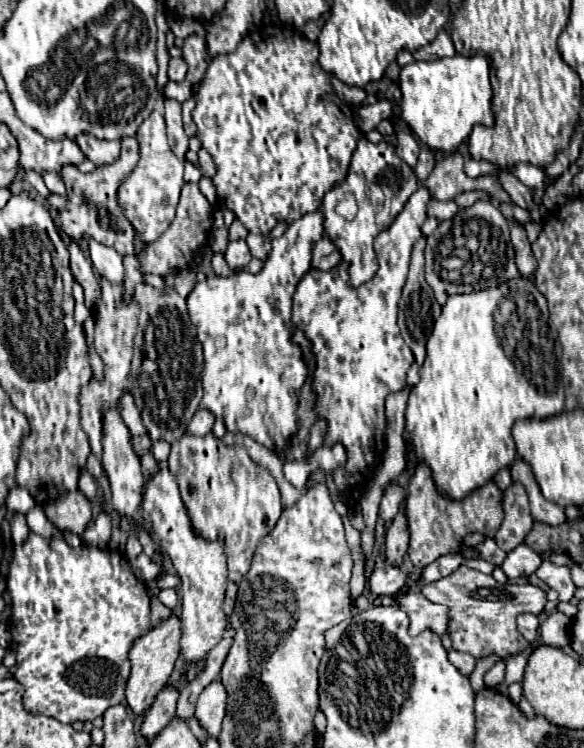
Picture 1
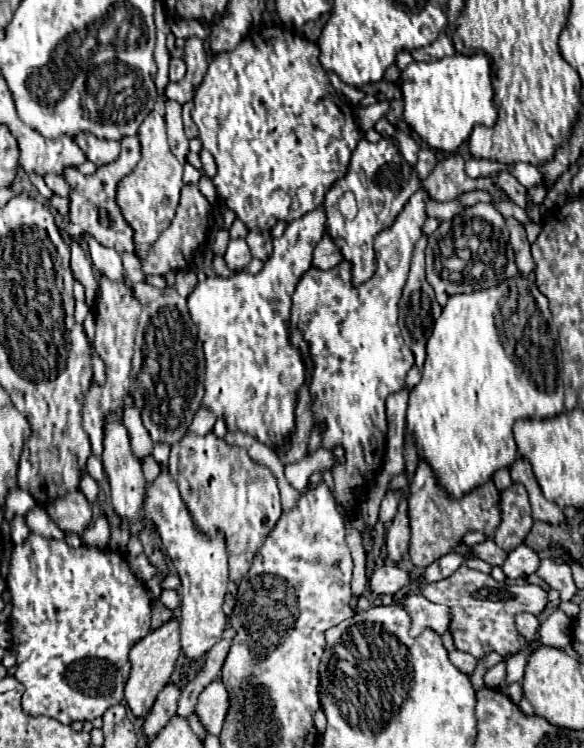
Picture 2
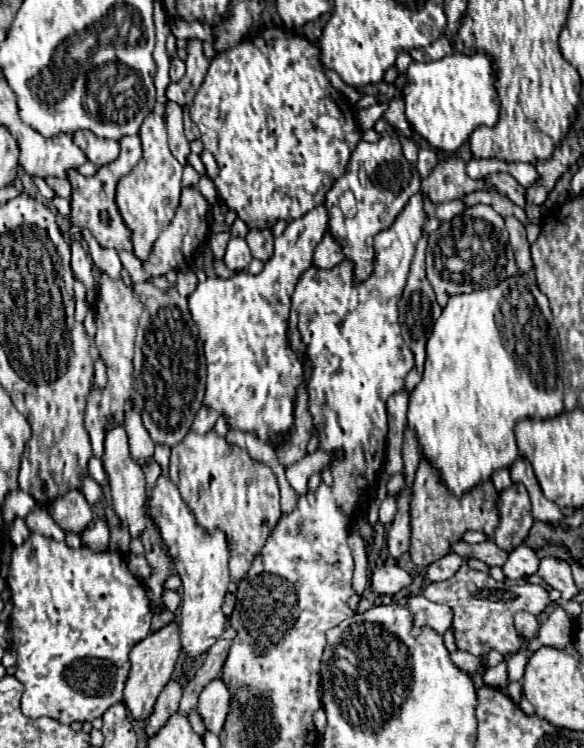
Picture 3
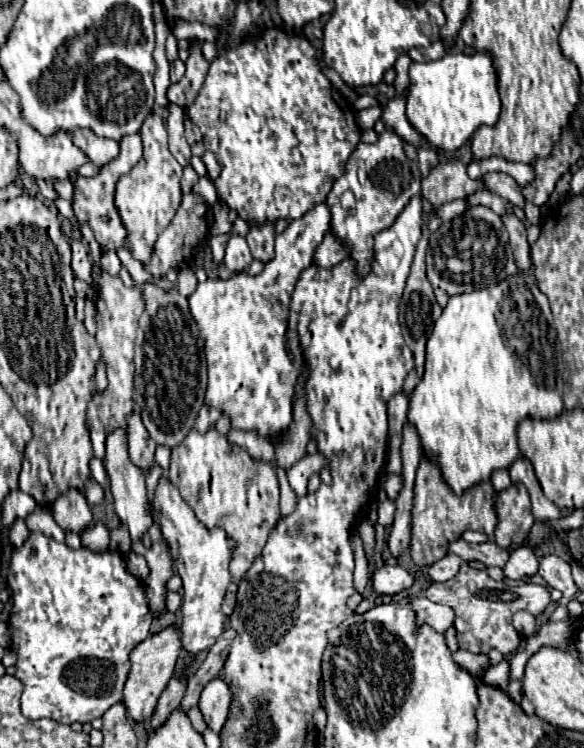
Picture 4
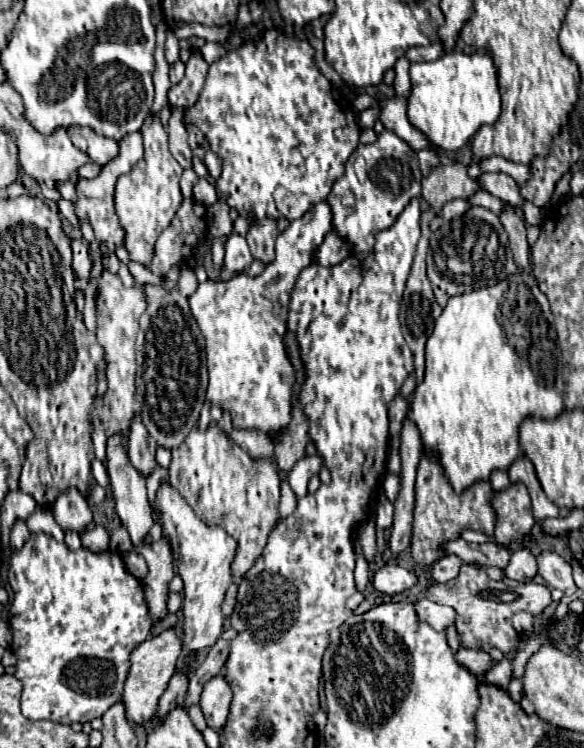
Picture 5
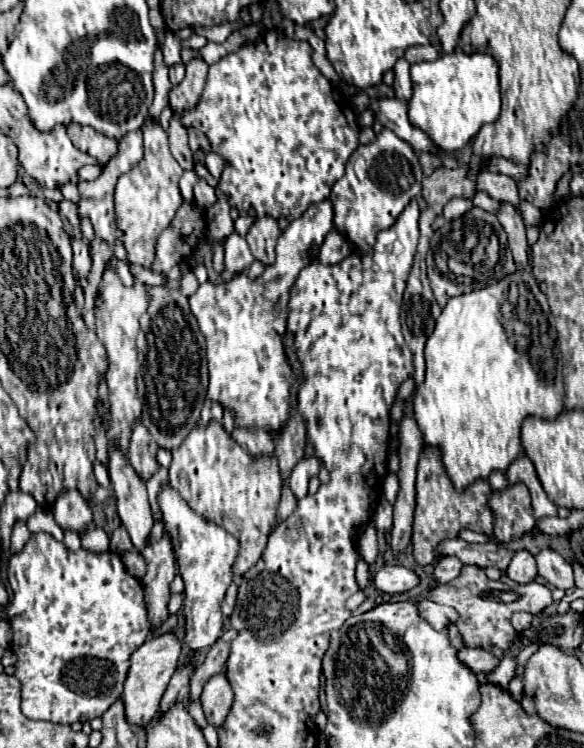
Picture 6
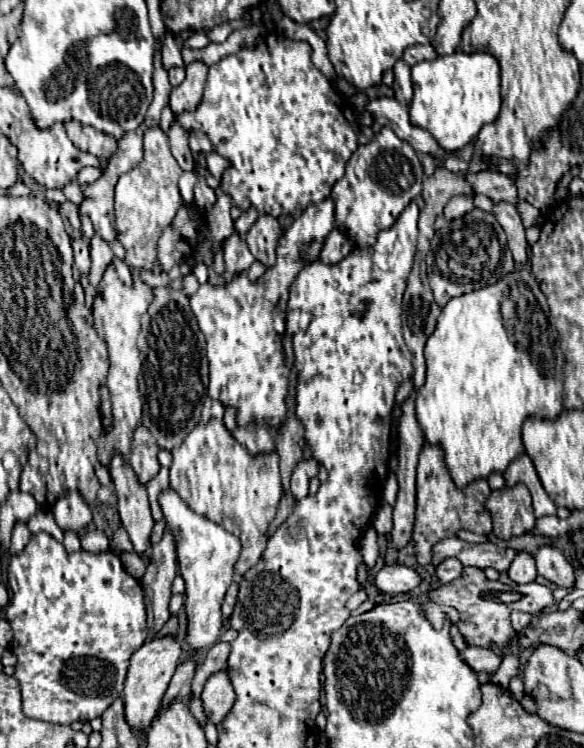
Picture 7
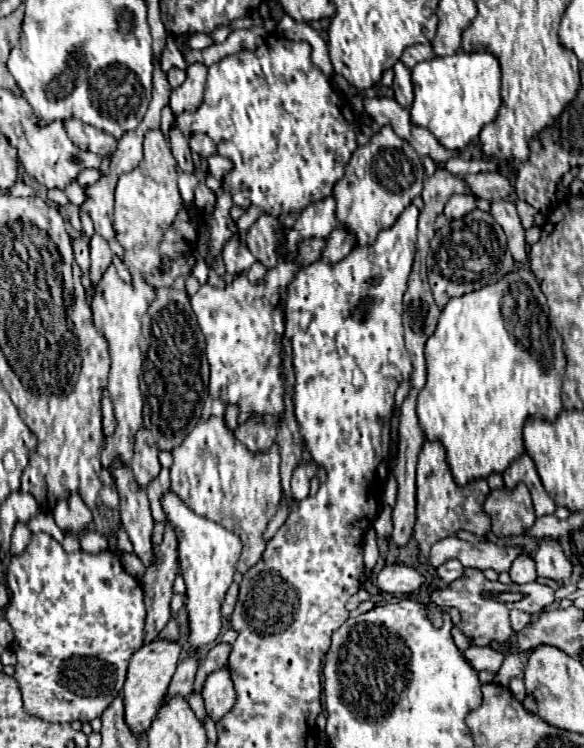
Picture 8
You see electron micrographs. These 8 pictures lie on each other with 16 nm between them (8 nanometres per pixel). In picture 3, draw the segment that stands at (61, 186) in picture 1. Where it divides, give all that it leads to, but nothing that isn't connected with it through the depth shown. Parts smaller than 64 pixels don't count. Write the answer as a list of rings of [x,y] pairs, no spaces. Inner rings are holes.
[[[48,178],[48,186],[54,188],[54,192],[60,196],[60,198],[66,198],[70,200],[72,198],[72,186],[68,180],[58,180],[58,178]]]

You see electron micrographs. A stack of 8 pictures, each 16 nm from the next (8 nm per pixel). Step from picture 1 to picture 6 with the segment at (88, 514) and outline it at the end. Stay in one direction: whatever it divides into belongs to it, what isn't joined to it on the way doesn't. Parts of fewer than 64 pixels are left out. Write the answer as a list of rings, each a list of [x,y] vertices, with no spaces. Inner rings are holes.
[[[68,492],[68,496],[60,496],[52,512],[54,512],[56,524],[60,524],[62,530],[82,532],[92,522],[92,510],[86,504],[86,500],[80,496],[80,492]]]

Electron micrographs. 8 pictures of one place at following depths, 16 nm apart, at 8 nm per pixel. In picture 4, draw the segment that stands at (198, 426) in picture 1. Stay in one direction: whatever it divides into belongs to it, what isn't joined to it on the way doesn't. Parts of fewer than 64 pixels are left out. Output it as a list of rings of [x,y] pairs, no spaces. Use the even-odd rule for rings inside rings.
[[[204,404],[200,410],[200,416],[198,416],[198,420],[196,420],[196,424],[194,424],[194,428],[198,430],[198,432],[206,432],[218,418],[222,416],[222,412],[220,410],[216,410],[216,408],[210,408],[207,404]]]

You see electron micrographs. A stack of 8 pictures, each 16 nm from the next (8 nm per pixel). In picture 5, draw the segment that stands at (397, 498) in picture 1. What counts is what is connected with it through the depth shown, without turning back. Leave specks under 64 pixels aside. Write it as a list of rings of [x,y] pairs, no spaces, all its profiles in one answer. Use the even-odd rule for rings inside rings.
[[[388,500],[382,502],[382,504],[376,508],[376,526],[382,528],[382,530],[392,528],[392,514],[394,514],[394,504],[390,504]]]

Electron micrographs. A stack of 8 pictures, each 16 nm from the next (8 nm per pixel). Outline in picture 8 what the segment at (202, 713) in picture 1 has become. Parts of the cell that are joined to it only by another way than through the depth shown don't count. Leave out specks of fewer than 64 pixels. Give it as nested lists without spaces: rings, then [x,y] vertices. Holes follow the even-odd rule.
[[[222,666],[208,676],[202,688],[202,698],[204,698],[206,714],[212,716],[214,722],[220,720],[220,716],[224,716],[224,712],[228,712],[236,704],[238,696],[228,666]]]

